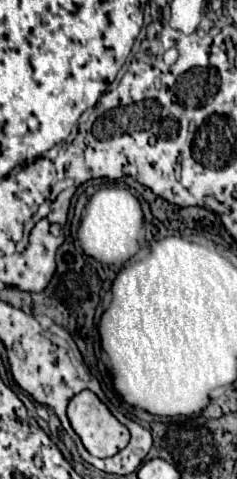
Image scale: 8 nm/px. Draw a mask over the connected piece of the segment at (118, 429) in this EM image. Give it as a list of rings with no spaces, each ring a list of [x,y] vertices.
[[[83,390],[69,402],[67,416],[87,452],[97,458],[115,456],[129,442],[129,430],[91,390]]]

